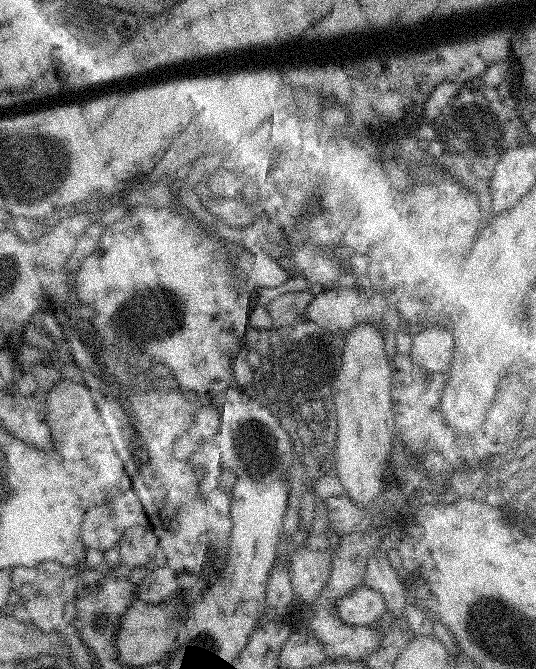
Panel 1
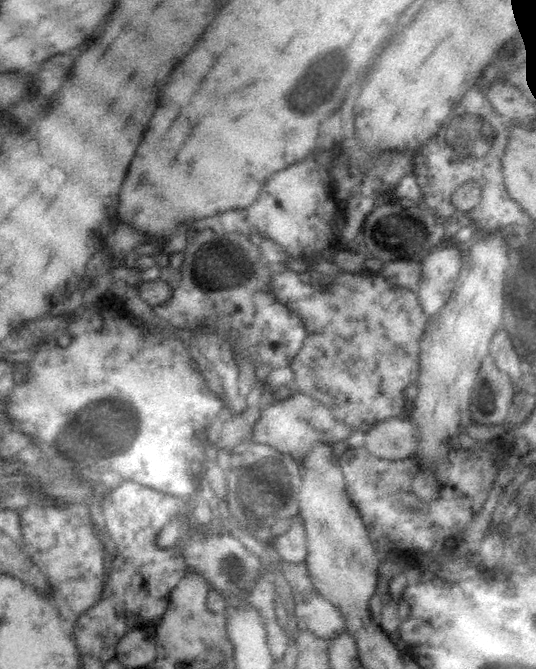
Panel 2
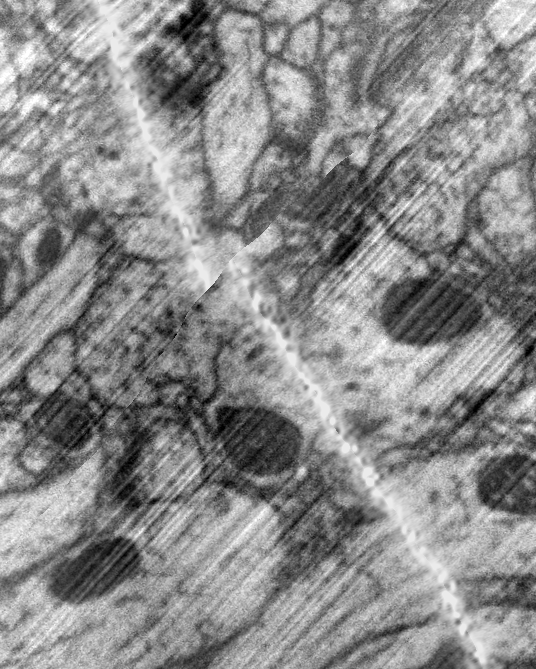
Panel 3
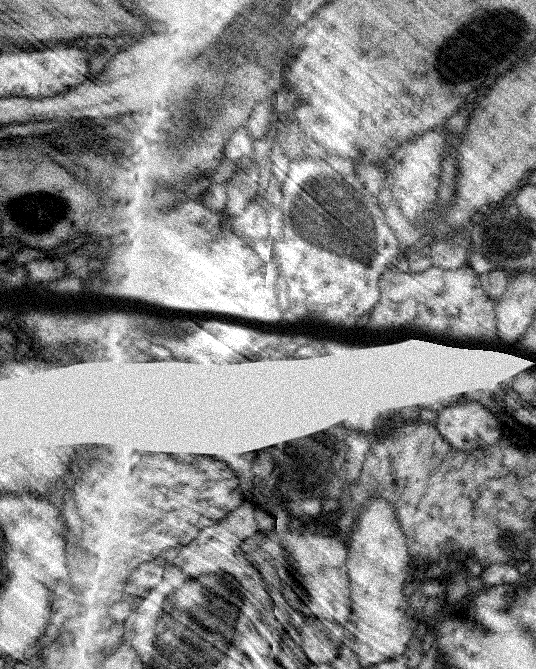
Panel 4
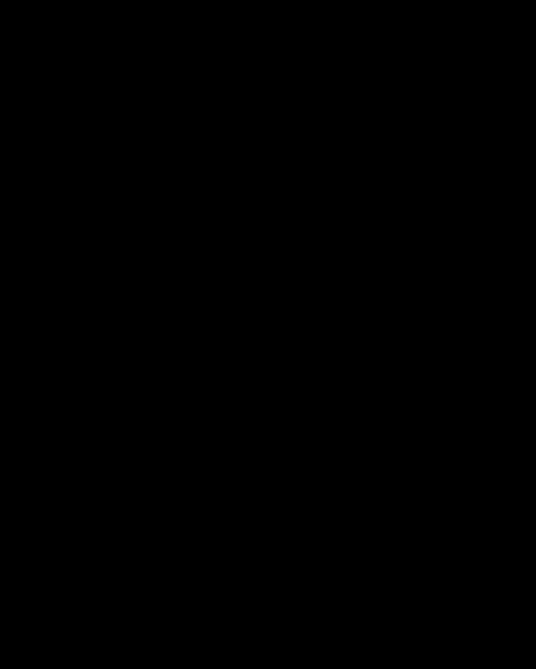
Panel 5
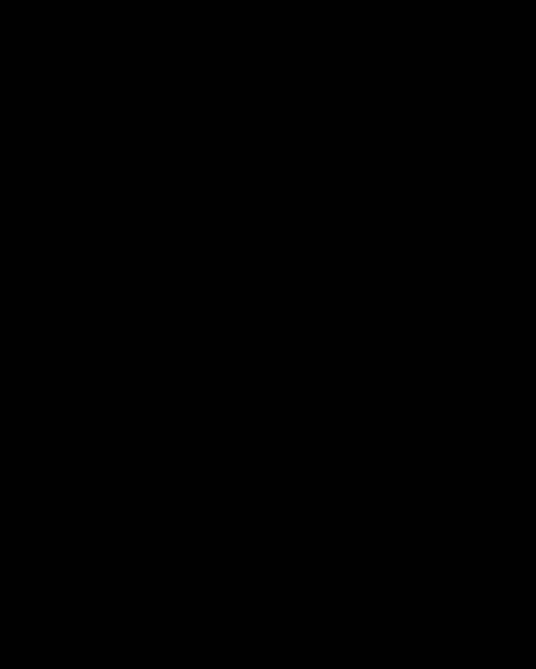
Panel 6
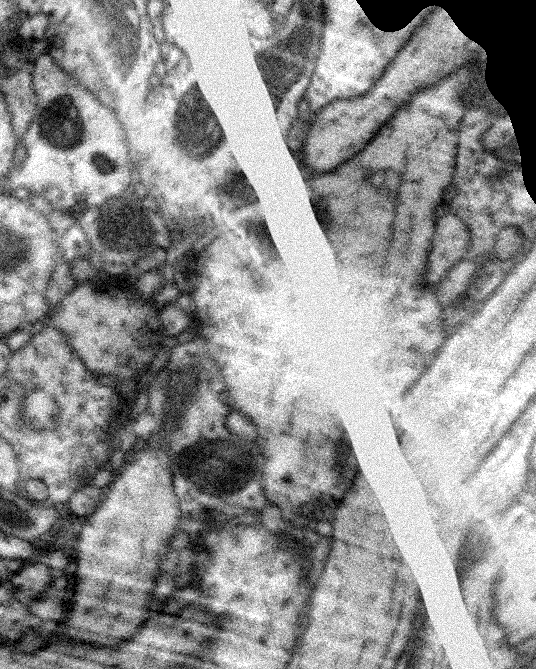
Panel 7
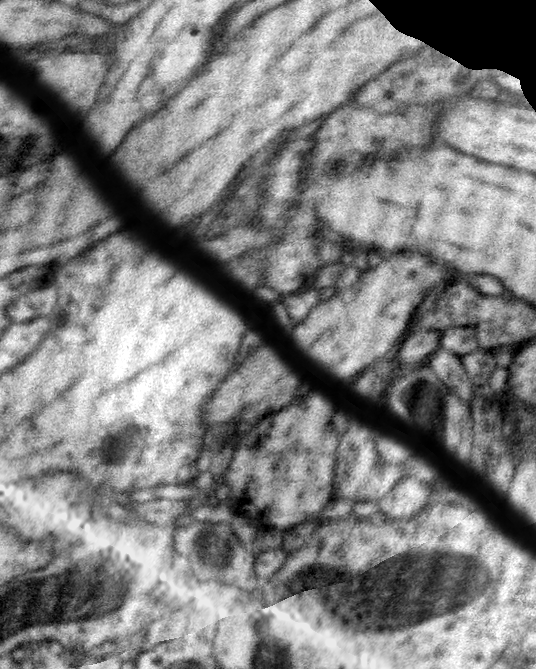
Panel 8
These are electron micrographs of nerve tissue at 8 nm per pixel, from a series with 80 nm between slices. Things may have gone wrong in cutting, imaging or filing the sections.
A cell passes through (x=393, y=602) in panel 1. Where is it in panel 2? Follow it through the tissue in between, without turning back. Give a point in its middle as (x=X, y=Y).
(x=341, y=558)

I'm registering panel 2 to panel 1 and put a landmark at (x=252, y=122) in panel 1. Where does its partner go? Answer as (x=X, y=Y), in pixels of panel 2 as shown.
(x=181, y=236)

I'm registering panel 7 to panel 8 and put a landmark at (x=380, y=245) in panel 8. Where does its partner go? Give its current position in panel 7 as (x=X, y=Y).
(x=158, y=607)

